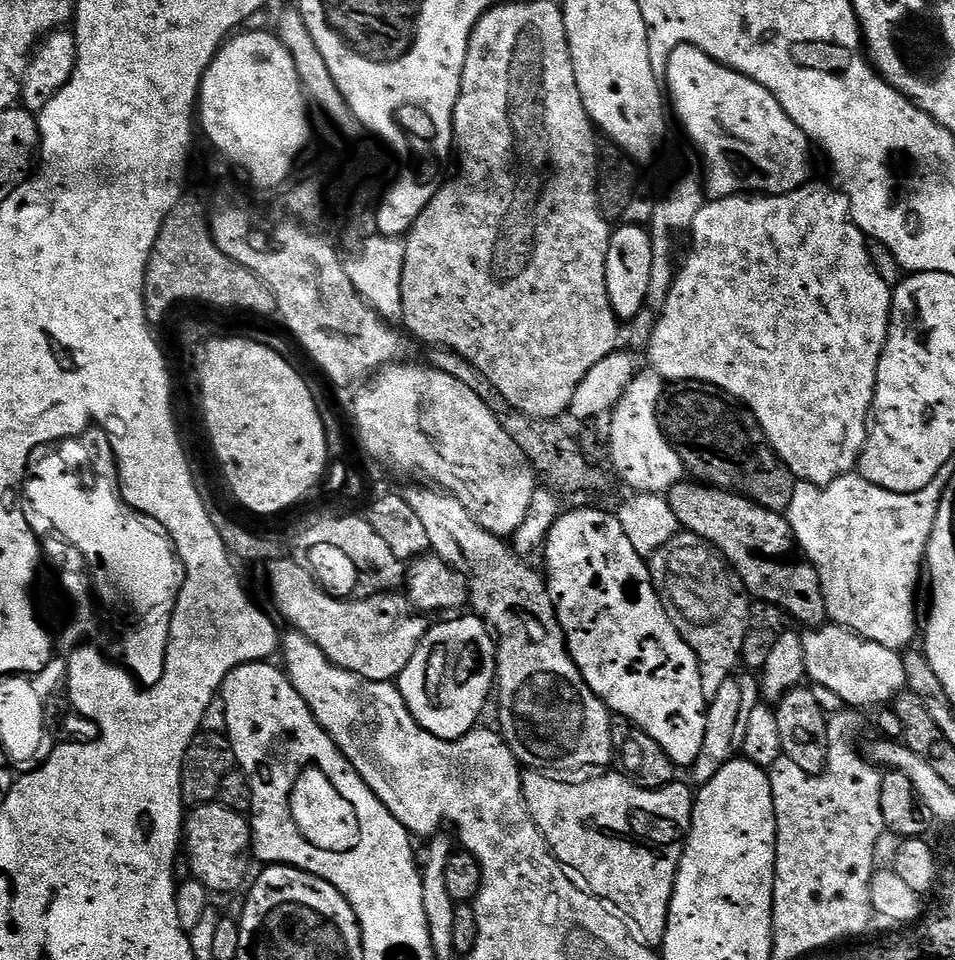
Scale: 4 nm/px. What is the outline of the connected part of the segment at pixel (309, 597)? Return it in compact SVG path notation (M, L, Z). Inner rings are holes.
M295 559L269 560L266 568L275 615L280 615L291 631L300 632L318 646L335 668L353 672L370 682L395 681L428 633L429 617L417 612L407 595L390 591L363 598L337 598L328 595L307 567Z

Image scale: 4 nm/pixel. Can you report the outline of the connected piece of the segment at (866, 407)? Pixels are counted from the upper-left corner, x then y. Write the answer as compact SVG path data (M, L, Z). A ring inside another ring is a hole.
M809 182L798 190L781 196L728 194L723 198L716 198L720 200L713 204L705 203L698 210L690 229L692 249L689 250L684 265L680 264L675 273L665 308L657 315L652 341L646 351L646 356L652 359L650 368L665 381L710 384L721 392L727 392L733 400L740 401L756 417L764 431L764 437L797 481L821 486L834 482L840 476L849 475L857 467L864 441L868 438L878 362L888 337L893 294L893 289L882 282L882 278L878 278L878 270L874 270L870 262L866 237L852 221L850 202L843 192L833 185L832 188L828 184Z

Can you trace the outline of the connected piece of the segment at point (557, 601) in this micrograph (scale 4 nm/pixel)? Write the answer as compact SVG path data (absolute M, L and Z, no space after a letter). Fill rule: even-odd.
M576 508L573 512L568 513L565 511L558 516L553 528L550 529L542 547L542 553L544 553L545 562L548 563L548 572L546 571L548 592L552 595L552 605L556 607L556 617L564 632L568 654L582 674L586 686L601 702L608 706L609 713L623 718L627 723L636 725L647 736L654 738L654 742L658 742L658 746L662 746L662 750L672 759L673 764L684 770L691 769L692 763L698 758L698 750L702 750L702 738L706 738L706 718L708 717L706 701L702 694L700 663L694 650L690 650L690 646L686 646L686 642L674 630L674 626L652 585L645 557L640 556L638 550L634 550L634 546L630 546L630 538L626 538L626 530L622 530L619 515L612 513L611 516L610 513L603 512L600 508Z

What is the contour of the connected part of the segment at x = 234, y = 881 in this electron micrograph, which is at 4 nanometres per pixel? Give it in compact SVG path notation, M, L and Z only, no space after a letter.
M219 802L191 809L182 829L182 848L188 857L191 875L207 886L209 893L236 892L245 887L248 867L254 864L252 825L245 813L230 810Z

